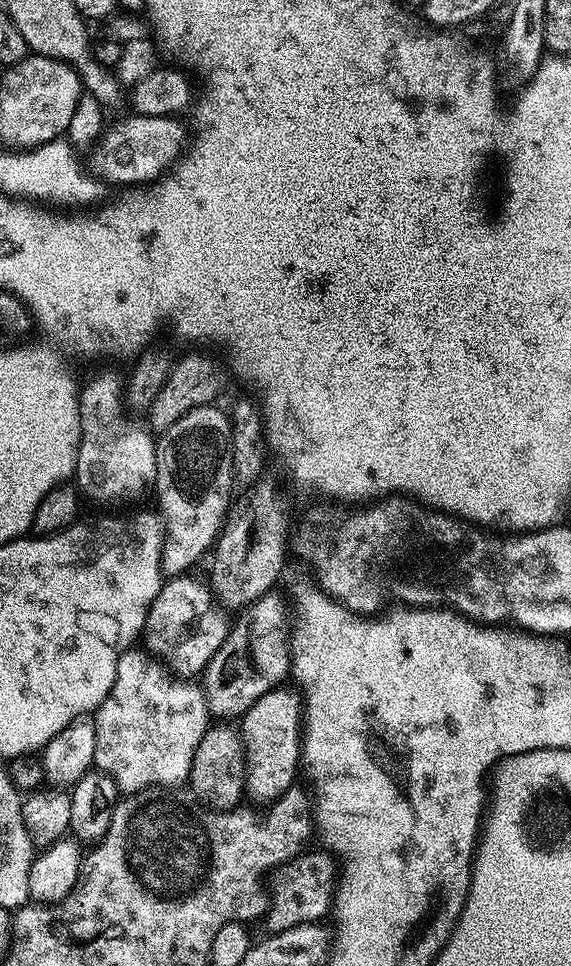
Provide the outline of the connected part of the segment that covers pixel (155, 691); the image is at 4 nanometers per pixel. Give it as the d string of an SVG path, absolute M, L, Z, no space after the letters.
M129 650L118 658L118 670L114 674L114 686L94 713L94 765L115 782L121 793L142 792L146 788L180 786L190 774L194 762L194 750L202 742L210 727L208 703L199 683L184 678L174 678L156 658L147 651Z

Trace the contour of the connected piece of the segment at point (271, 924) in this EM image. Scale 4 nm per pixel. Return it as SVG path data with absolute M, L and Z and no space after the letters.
M327 851L308 852L295 856L287 864L279 865L271 873L272 885L267 885L268 910L262 917L264 932L271 934L290 930L299 924L315 924L329 915L334 903L334 885L338 880L338 868Z

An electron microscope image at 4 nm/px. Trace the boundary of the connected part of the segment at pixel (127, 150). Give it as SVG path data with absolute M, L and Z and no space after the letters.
M128 114L117 124L109 123L91 145L87 164L91 175L105 185L124 184L120 186L142 186L159 179L176 162L186 144L185 125L183 128L178 121L170 116Z

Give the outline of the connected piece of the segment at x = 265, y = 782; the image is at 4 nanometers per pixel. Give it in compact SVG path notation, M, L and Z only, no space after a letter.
M281 686L273 691L262 694L262 698L258 698L258 702L254 702L254 706L250 706L250 710L246 710L243 714L242 719L238 724L238 731L240 733L240 739L244 742L244 787L246 789L247 799L257 800L258 803L264 804L263 806L271 806L288 791L289 788L293 787L297 783L296 772L298 776L298 769L302 764L302 704L298 699L295 691L287 692L287 687Z

